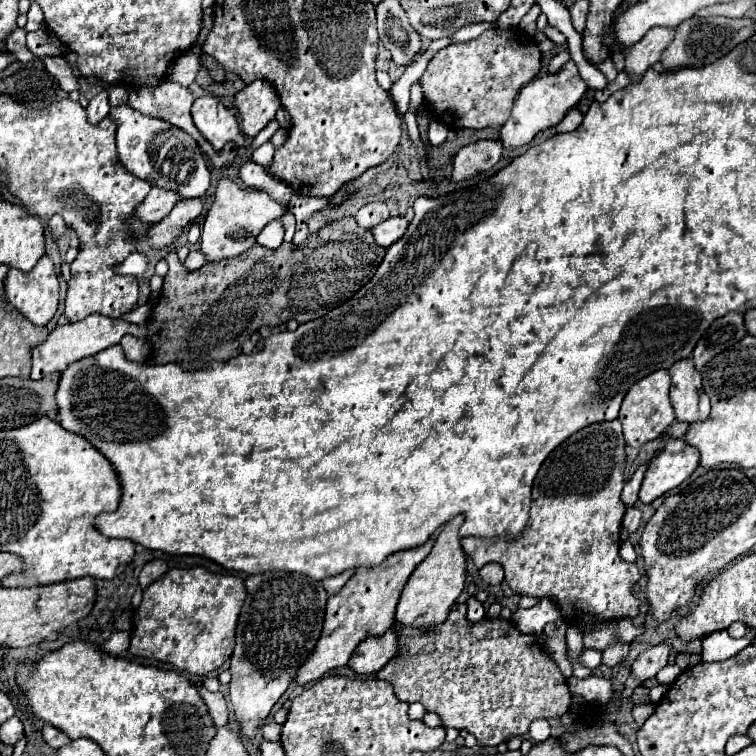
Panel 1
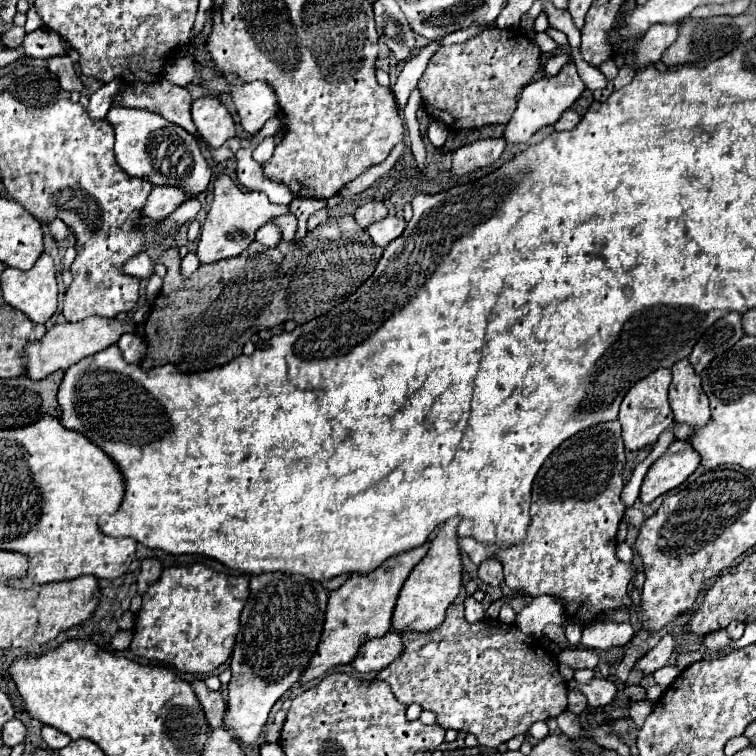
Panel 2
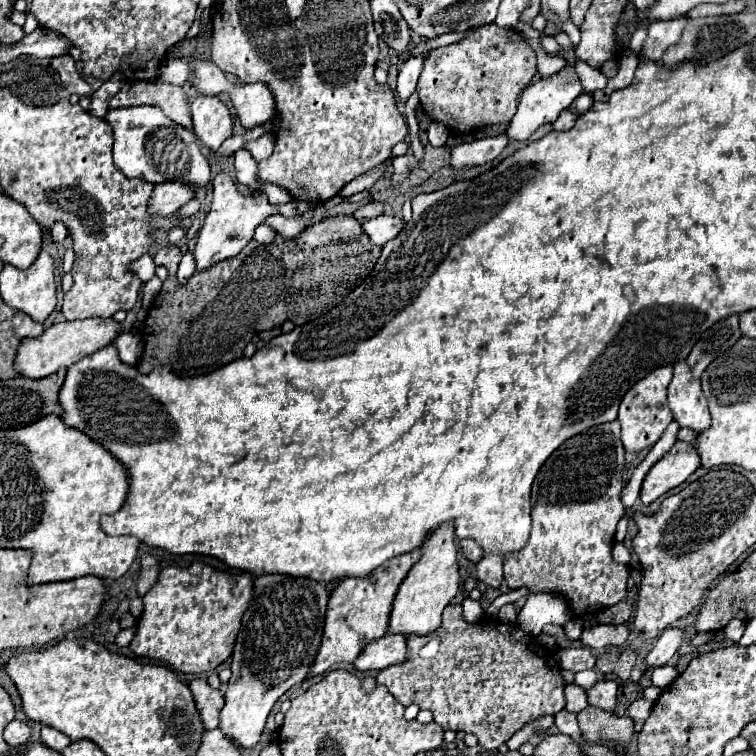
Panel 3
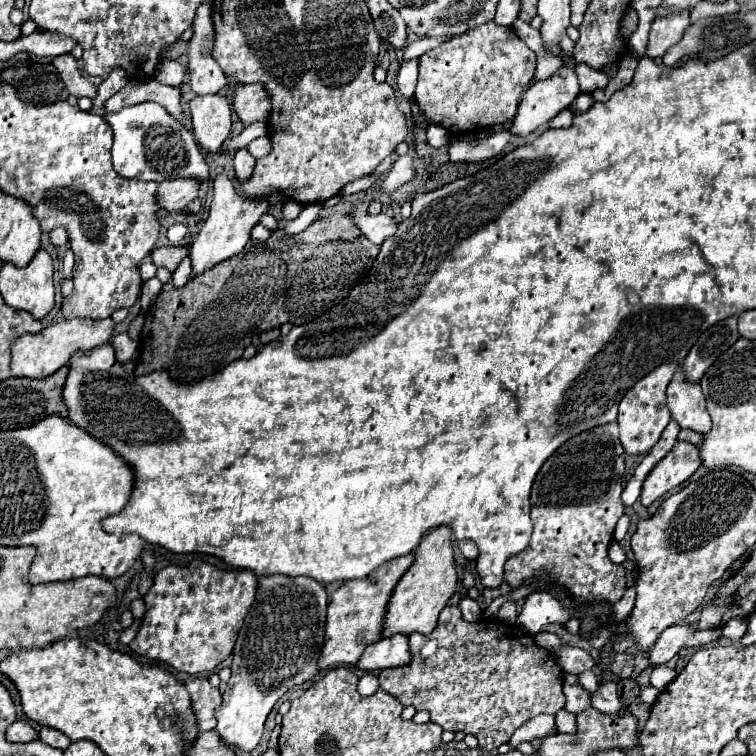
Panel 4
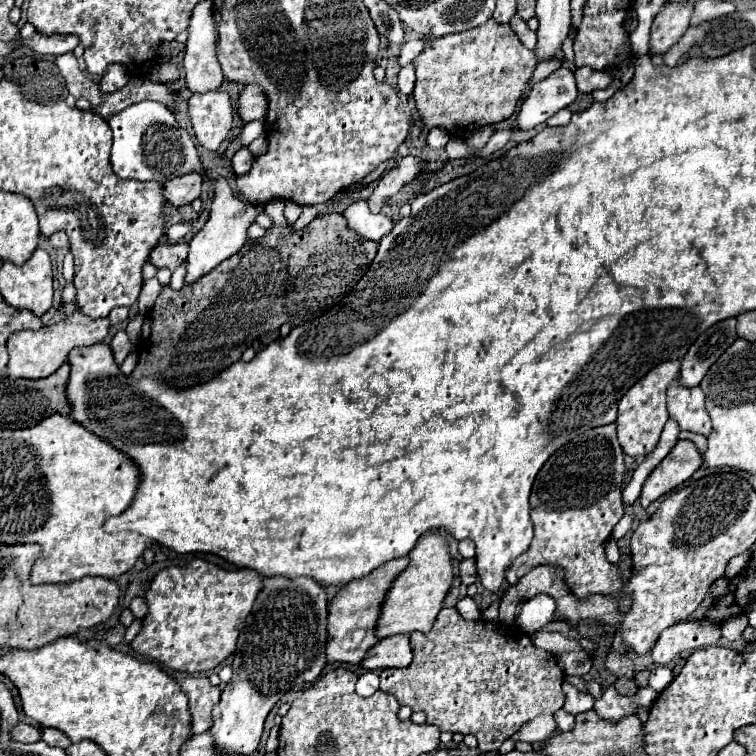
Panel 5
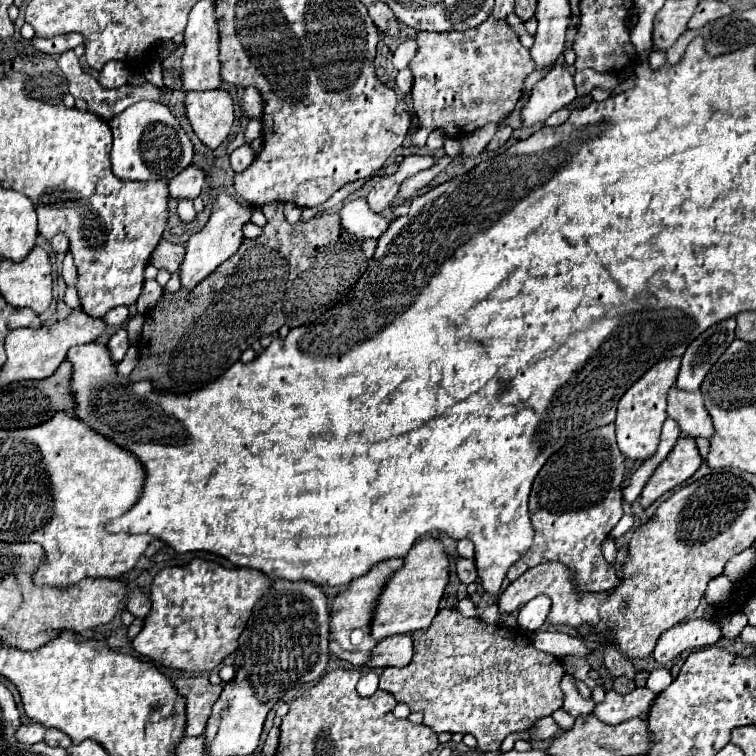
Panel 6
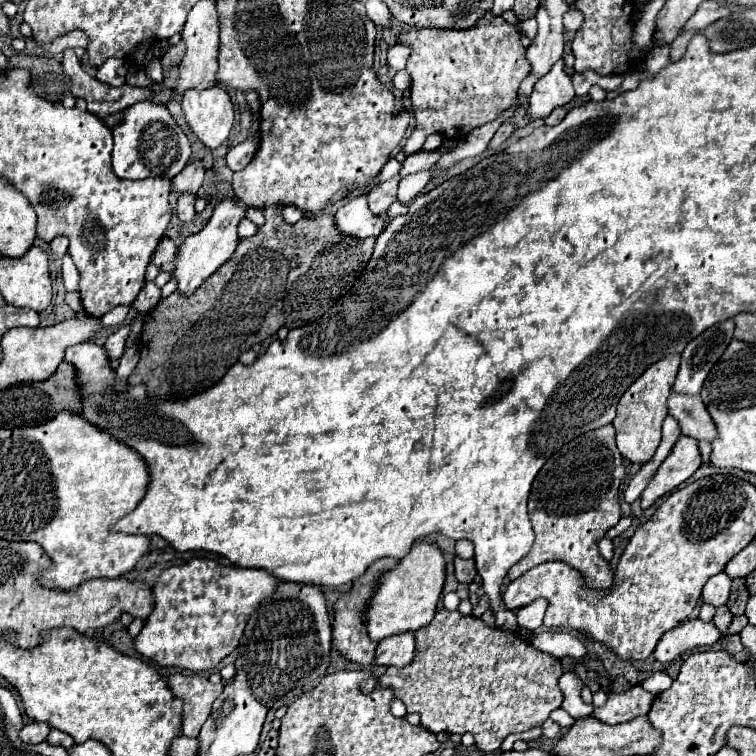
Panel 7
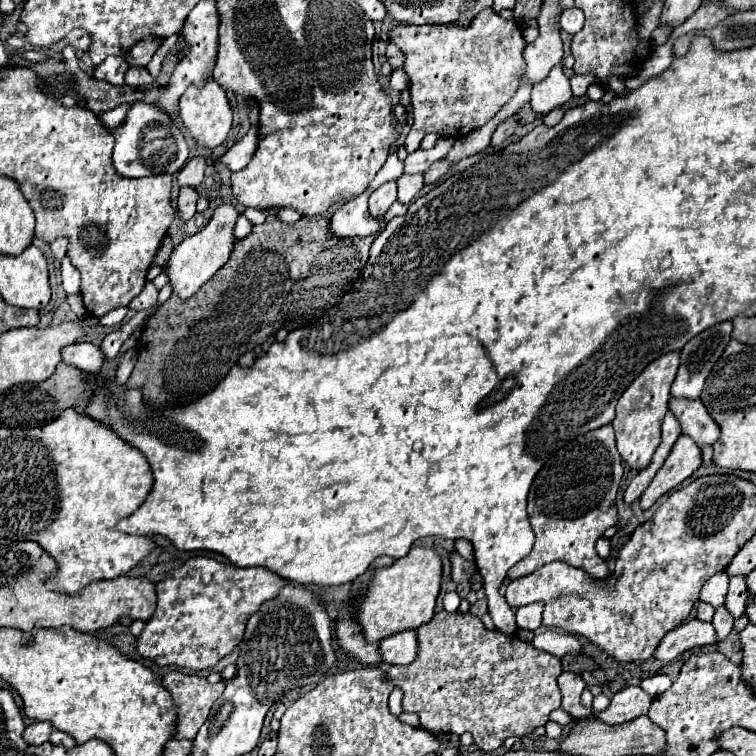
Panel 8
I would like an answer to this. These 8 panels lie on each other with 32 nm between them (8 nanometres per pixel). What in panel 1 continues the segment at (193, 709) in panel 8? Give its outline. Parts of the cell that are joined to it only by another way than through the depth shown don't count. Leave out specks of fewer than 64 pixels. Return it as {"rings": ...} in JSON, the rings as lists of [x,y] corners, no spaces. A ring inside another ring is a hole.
{"rings":[[[198,686],[198,690],[200,690],[200,694],[202,694],[202,698],[204,698],[206,706],[208,706],[208,712],[210,712],[214,724],[216,726],[226,726],[230,706],[228,706],[224,694],[222,692],[208,692],[204,686]]]}

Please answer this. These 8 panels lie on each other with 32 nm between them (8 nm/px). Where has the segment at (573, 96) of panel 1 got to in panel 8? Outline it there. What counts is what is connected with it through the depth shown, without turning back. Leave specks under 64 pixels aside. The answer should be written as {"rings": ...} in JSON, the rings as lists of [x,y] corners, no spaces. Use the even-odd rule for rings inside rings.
{"rings":[[[556,64],[556,68],[552,68],[552,72],[532,88],[530,106],[534,114],[544,116],[572,98],[570,78],[564,74],[562,68],[562,64]]]}

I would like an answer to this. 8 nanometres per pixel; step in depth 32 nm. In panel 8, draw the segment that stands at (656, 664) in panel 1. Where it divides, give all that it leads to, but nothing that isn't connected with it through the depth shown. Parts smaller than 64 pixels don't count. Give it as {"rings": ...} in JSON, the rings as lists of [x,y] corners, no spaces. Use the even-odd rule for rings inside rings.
{"rings":[[[694,618],[694,620],[682,622],[678,628],[668,632],[660,640],[654,656],[662,662],[672,662],[686,650],[710,646],[714,642],[716,642],[716,630],[712,626],[712,622],[702,622],[702,620]]]}

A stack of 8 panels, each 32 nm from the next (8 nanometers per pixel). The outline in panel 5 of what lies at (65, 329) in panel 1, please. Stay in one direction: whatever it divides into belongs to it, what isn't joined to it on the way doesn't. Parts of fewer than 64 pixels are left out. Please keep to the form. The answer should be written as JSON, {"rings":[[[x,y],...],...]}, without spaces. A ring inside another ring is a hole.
{"rings":[[[80,312],[52,324],[52,326],[44,326],[38,332],[16,332],[10,336],[8,340],[8,354],[10,354],[10,362],[8,362],[8,378],[46,378],[50,374],[54,374],[66,360],[72,348],[80,348],[80,346],[92,346],[92,344],[100,344],[106,336],[108,336],[108,328],[110,328],[110,320],[108,318],[100,318],[100,320],[92,320]]]}

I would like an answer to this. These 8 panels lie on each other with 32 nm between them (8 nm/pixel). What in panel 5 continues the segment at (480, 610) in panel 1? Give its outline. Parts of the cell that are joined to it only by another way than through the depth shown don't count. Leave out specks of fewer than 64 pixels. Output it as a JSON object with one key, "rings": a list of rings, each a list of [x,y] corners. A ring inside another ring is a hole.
{"rings":[[[470,596],[462,598],[462,600],[456,604],[456,608],[460,610],[460,614],[462,614],[466,620],[478,620],[478,618],[480,618],[480,608],[476,606],[476,602],[474,602]]]}

